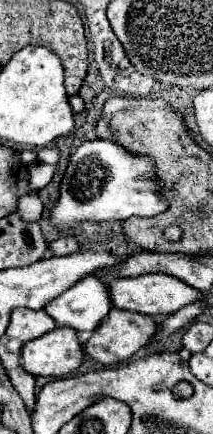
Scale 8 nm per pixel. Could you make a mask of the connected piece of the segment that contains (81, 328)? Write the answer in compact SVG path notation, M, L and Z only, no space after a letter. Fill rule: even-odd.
M87 276L49 302L45 312L51 314L59 326L69 326L77 332L93 332L109 314L111 306L107 284L97 276Z

